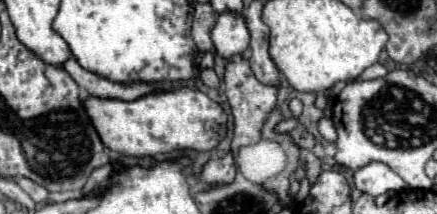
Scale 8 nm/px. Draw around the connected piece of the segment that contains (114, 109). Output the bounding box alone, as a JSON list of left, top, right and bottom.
[85,88,227,156]

